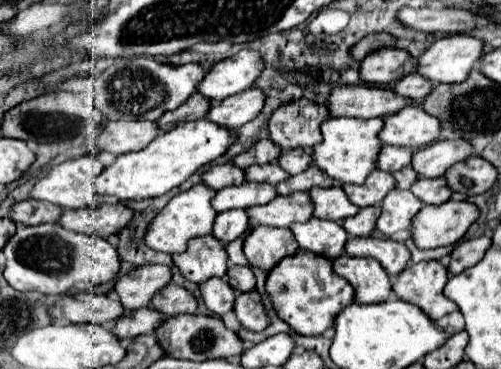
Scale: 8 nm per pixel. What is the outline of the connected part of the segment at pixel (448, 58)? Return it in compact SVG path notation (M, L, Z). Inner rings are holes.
M450 34L436 40L418 58L418 74L442 84L462 82L472 64L484 56L484 44L468 34Z

